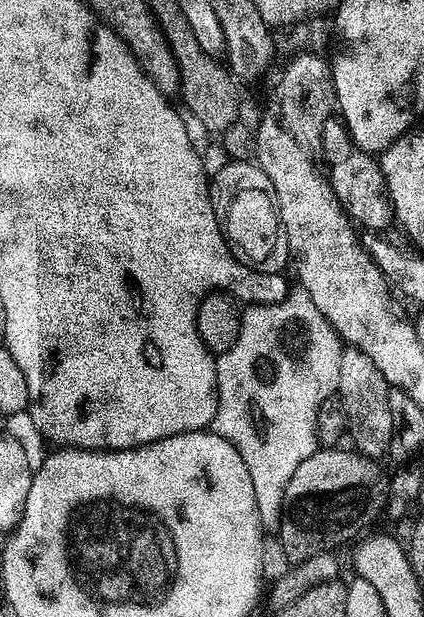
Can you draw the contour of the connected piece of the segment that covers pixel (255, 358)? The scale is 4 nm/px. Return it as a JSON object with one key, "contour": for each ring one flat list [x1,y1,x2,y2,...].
{"contour":[[302,287,295,289,294,293,293,290,286,292,281,301,250,304,241,315,239,339,216,358,217,410,211,429,243,455,247,475,251,475,251,487,255,487,255,507,259,507,259,519,265,531,280,530,287,483,291,475,295,475,299,463,319,448,317,412,323,399,338,392,339,363,343,352,342,338,319,311,309,292]]}

